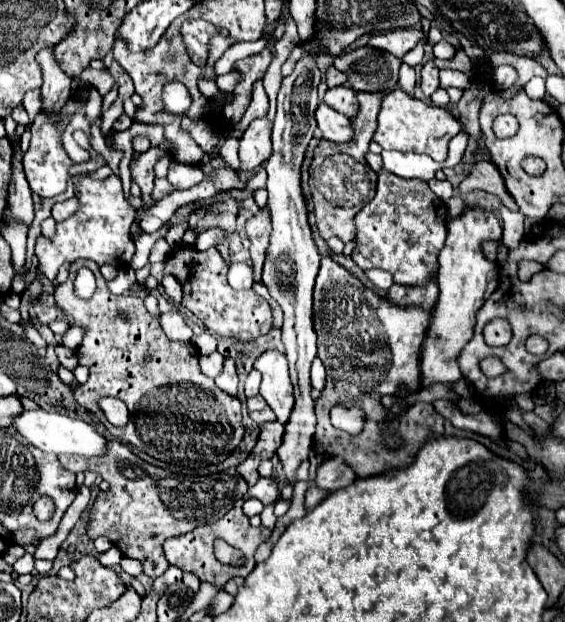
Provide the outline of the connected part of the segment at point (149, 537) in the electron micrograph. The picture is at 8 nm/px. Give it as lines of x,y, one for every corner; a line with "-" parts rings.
113,439
107,447
107,455
99,459
83,457
59,457
63,467
79,471
95,471
107,483
109,490
100,491
95,499
95,511
87,517
87,537
97,539
105,535
125,557
143,563
143,573
151,579
163,575
169,567
163,555
163,541
193,531
195,527
219,521
227,511
233,509
235,501
247,493
247,481
237,473
235,467
211,473
199,473
199,483
191,475
175,479
167,475
167,469
149,465
139,459
127,445

